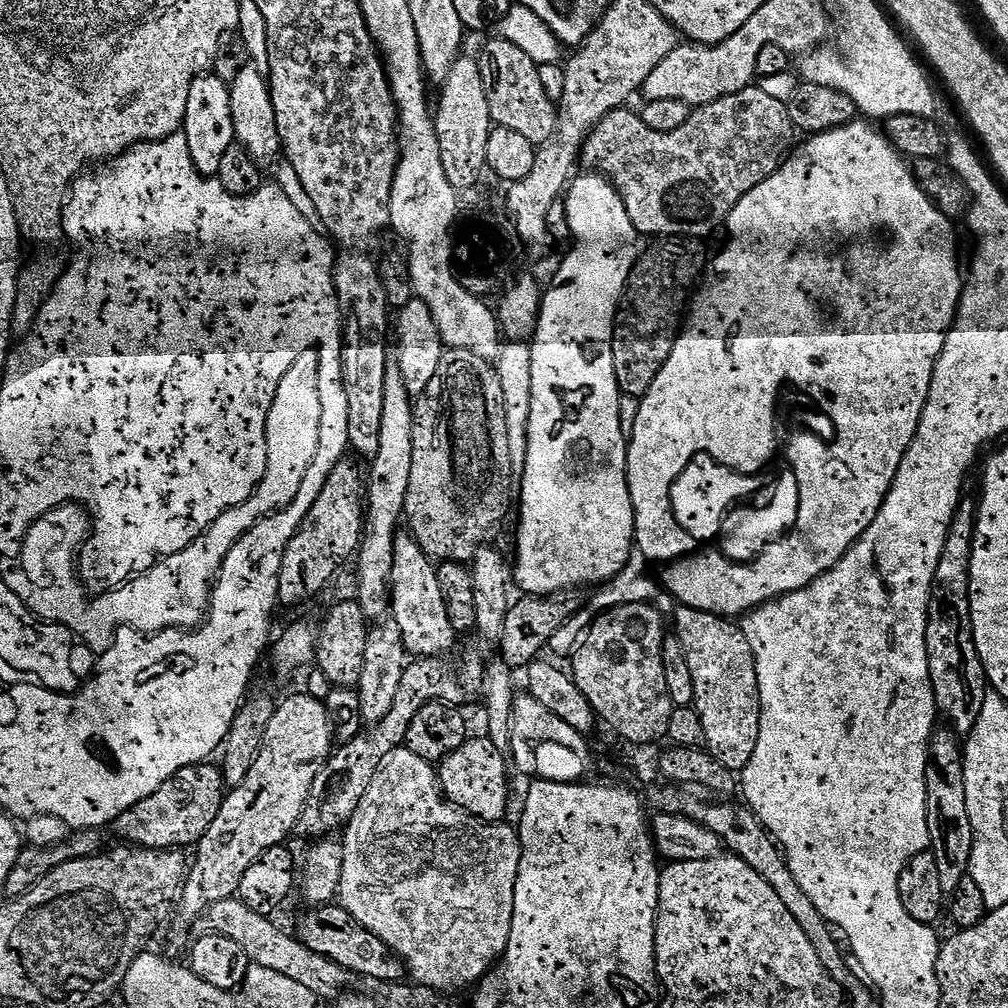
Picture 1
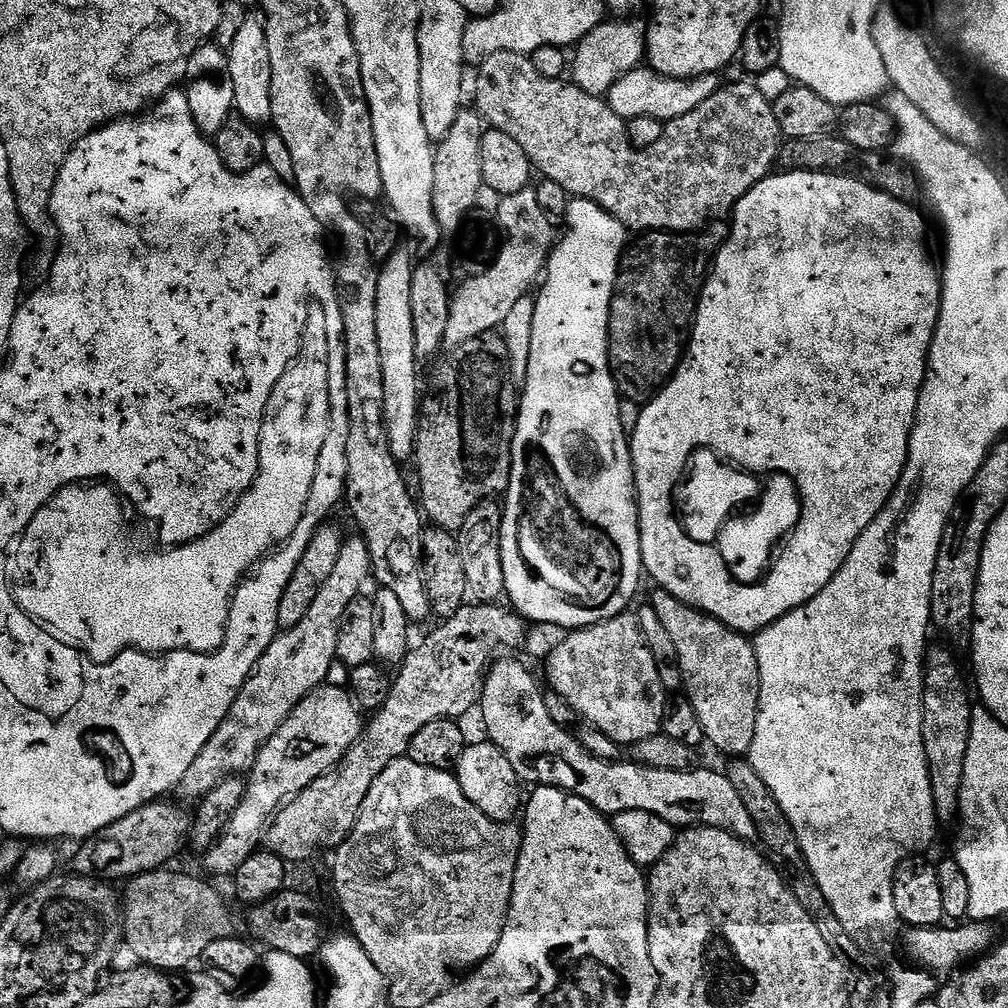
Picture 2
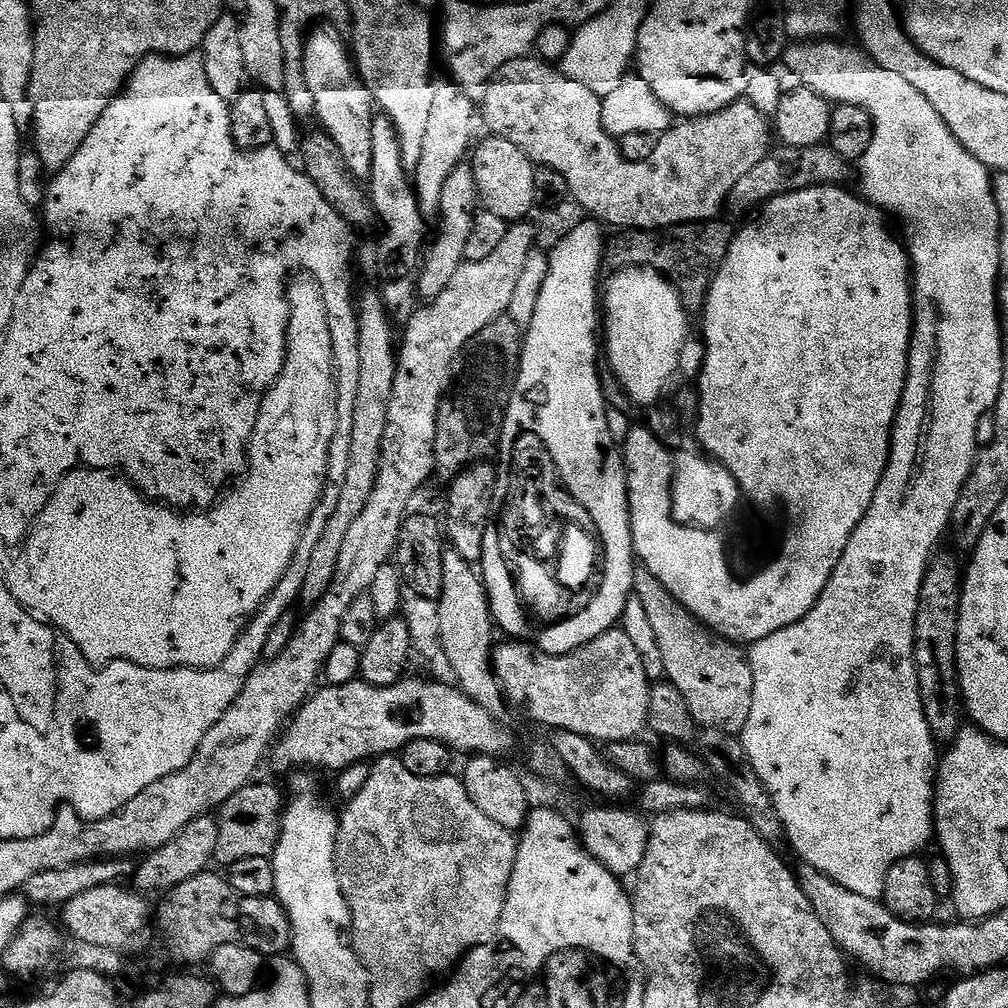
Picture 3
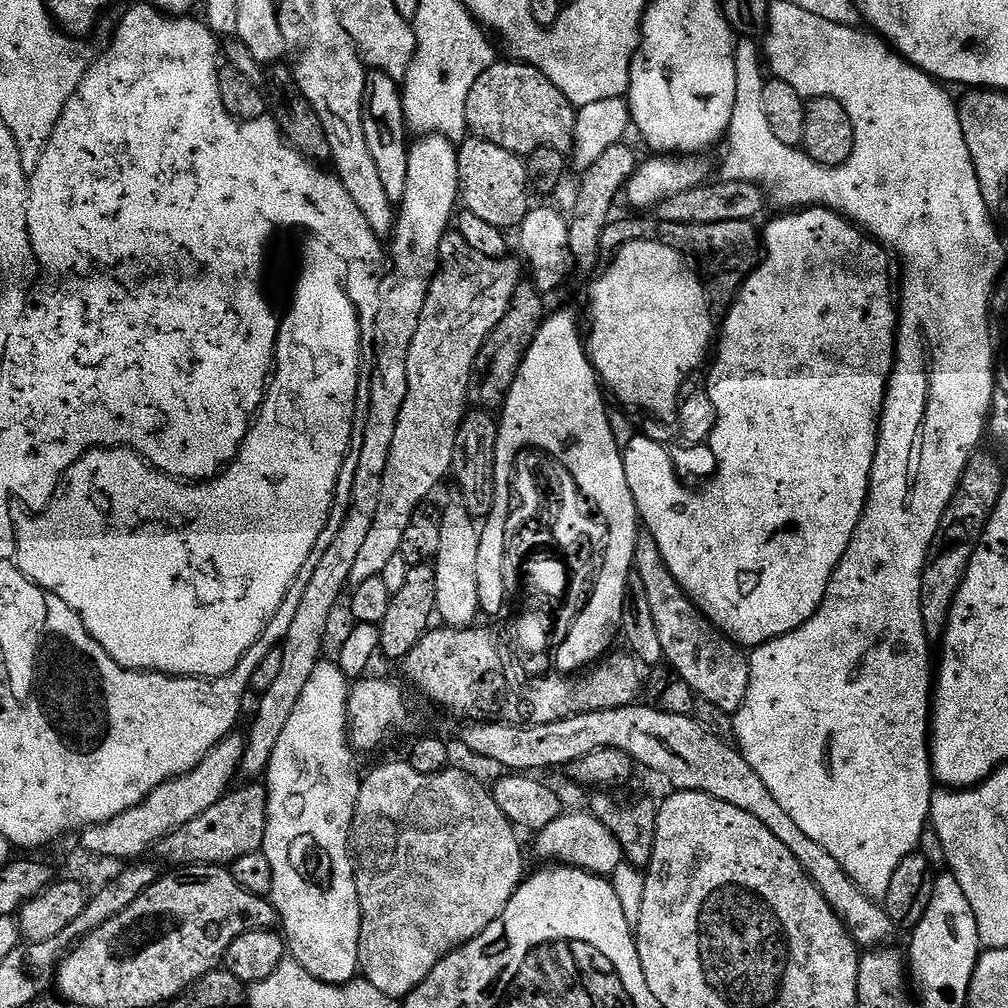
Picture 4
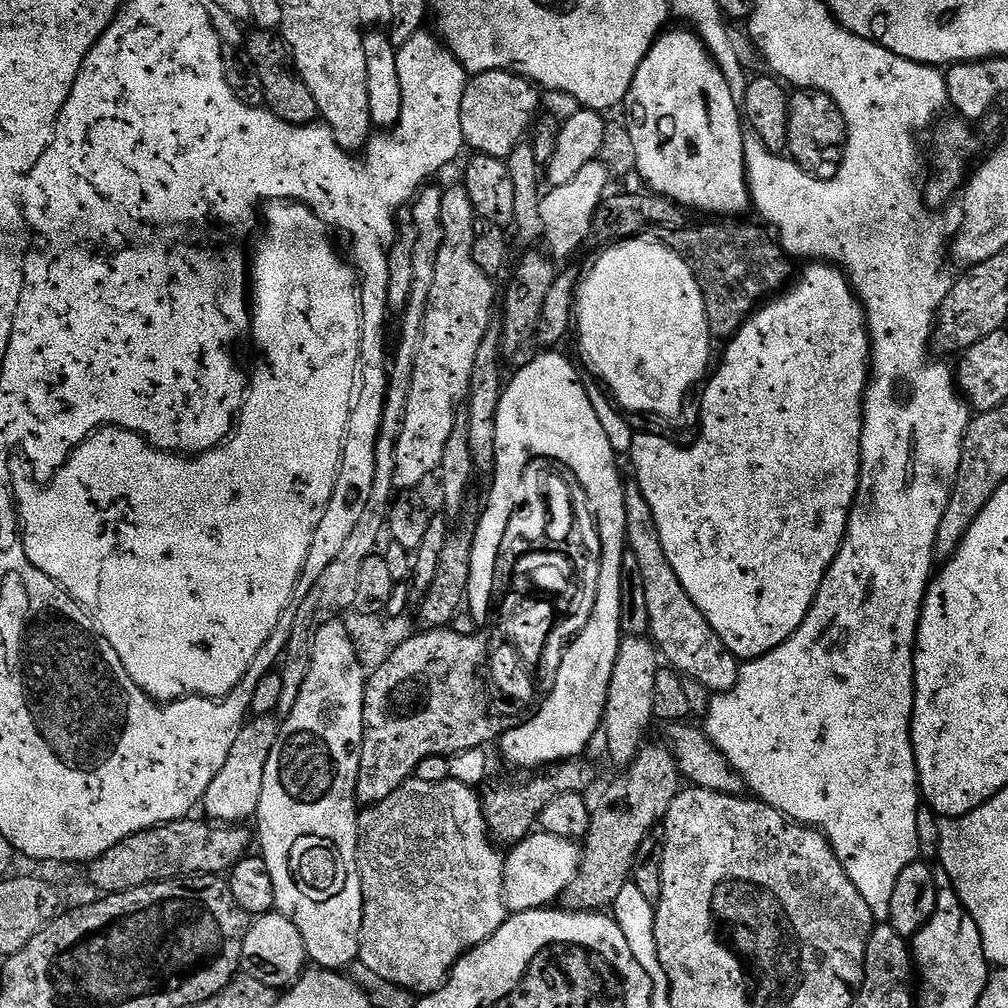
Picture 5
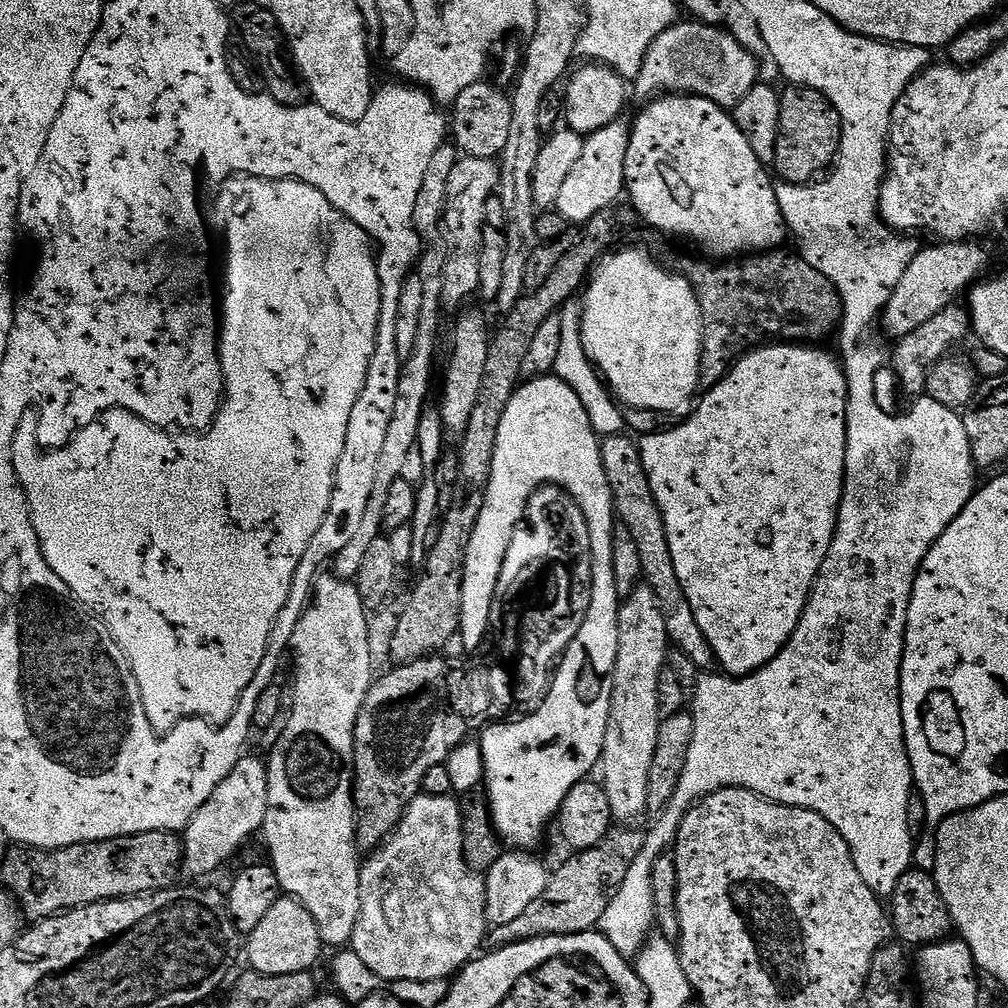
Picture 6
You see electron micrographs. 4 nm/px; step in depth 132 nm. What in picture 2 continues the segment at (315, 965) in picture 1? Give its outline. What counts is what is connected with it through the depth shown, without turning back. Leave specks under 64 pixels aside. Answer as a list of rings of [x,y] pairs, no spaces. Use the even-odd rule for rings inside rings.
[[[161,870],[159,872],[147,872],[135,877],[127,885],[128,893],[122,896],[122,940],[128,948],[137,956],[141,965],[149,968],[157,968],[166,974],[173,974],[179,968],[188,968],[192,963],[203,957],[206,946],[210,942],[218,942],[222,938],[230,938],[237,935],[236,920],[228,909],[226,901],[220,897],[216,888],[211,888],[204,880],[196,876],[187,876],[184,872],[172,872],[173,870]]]

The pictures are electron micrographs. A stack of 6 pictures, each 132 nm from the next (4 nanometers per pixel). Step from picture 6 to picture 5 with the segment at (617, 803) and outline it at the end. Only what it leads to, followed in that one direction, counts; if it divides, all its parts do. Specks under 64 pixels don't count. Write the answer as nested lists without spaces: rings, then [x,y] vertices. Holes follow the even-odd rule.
[[[624,636],[621,639],[602,721],[602,736],[608,739],[608,752],[612,755],[613,762],[621,766],[632,763],[645,743],[644,731],[647,730],[648,723],[653,723],[654,678],[657,667],[658,649],[651,639],[643,636]]]

